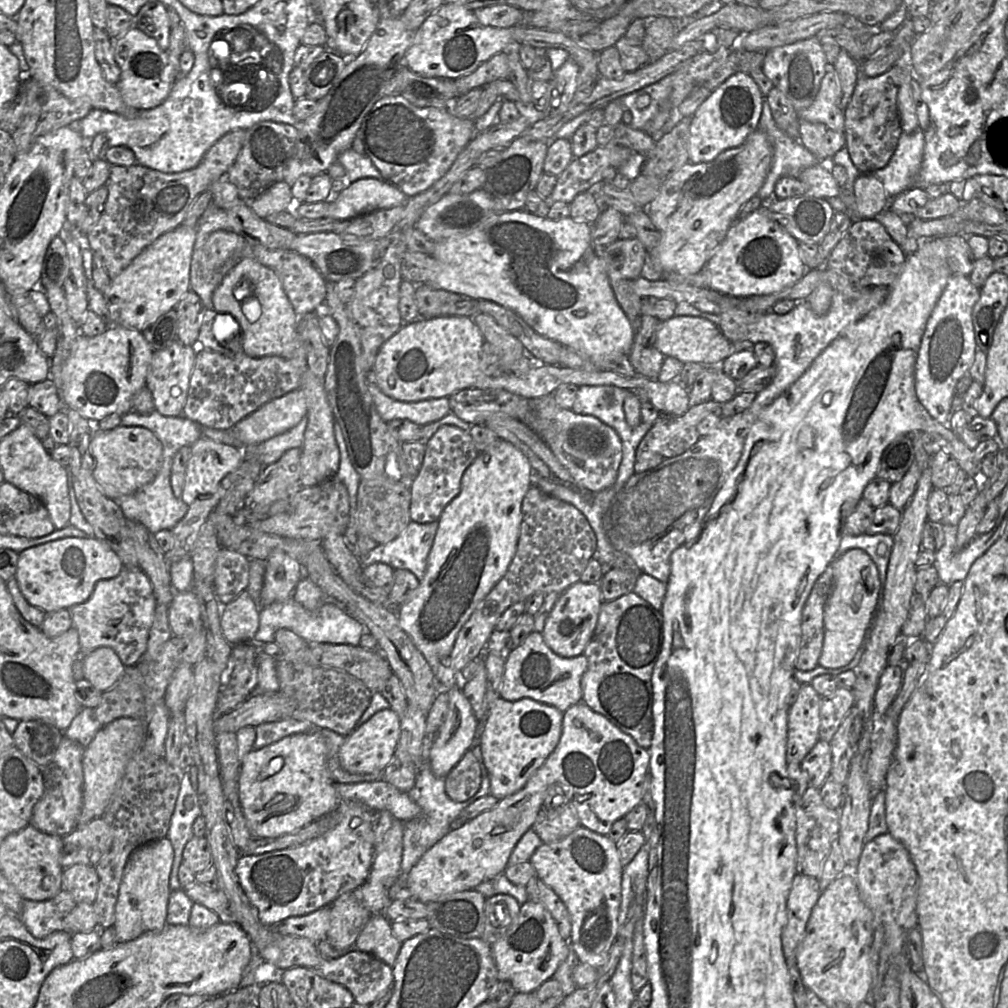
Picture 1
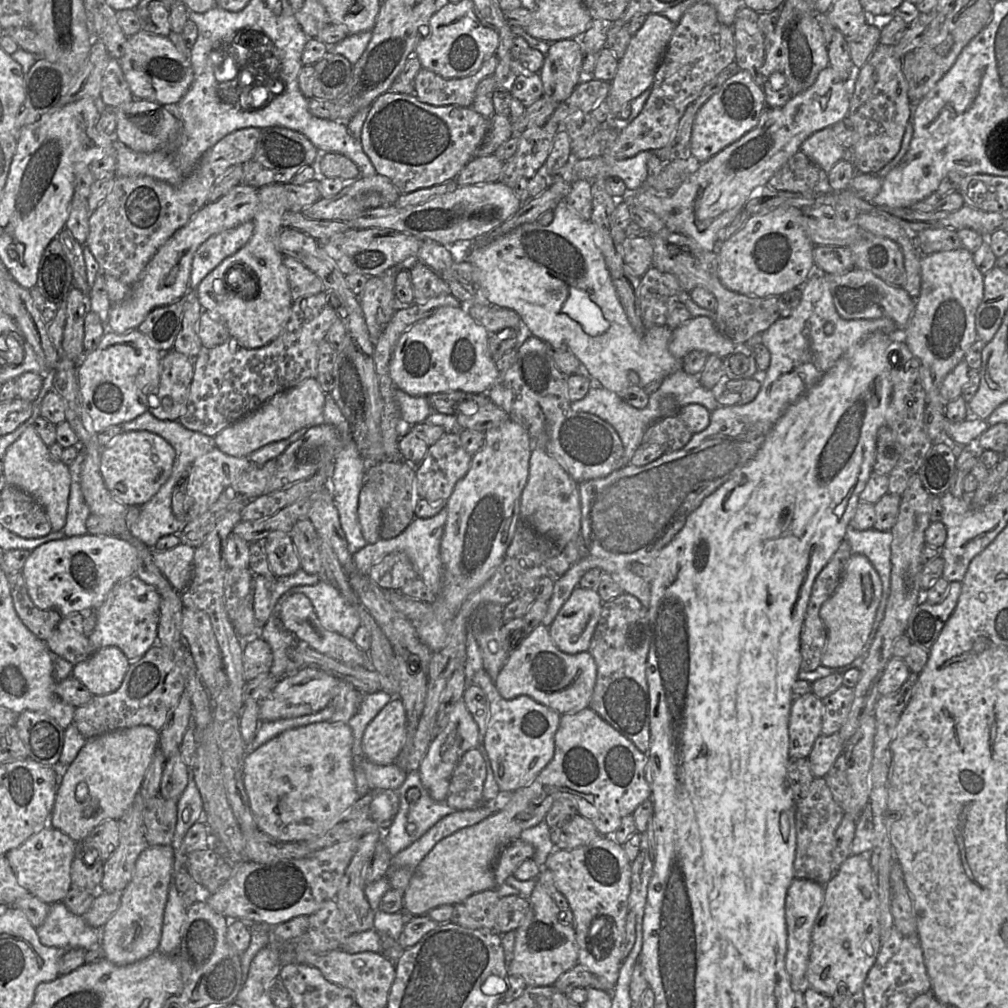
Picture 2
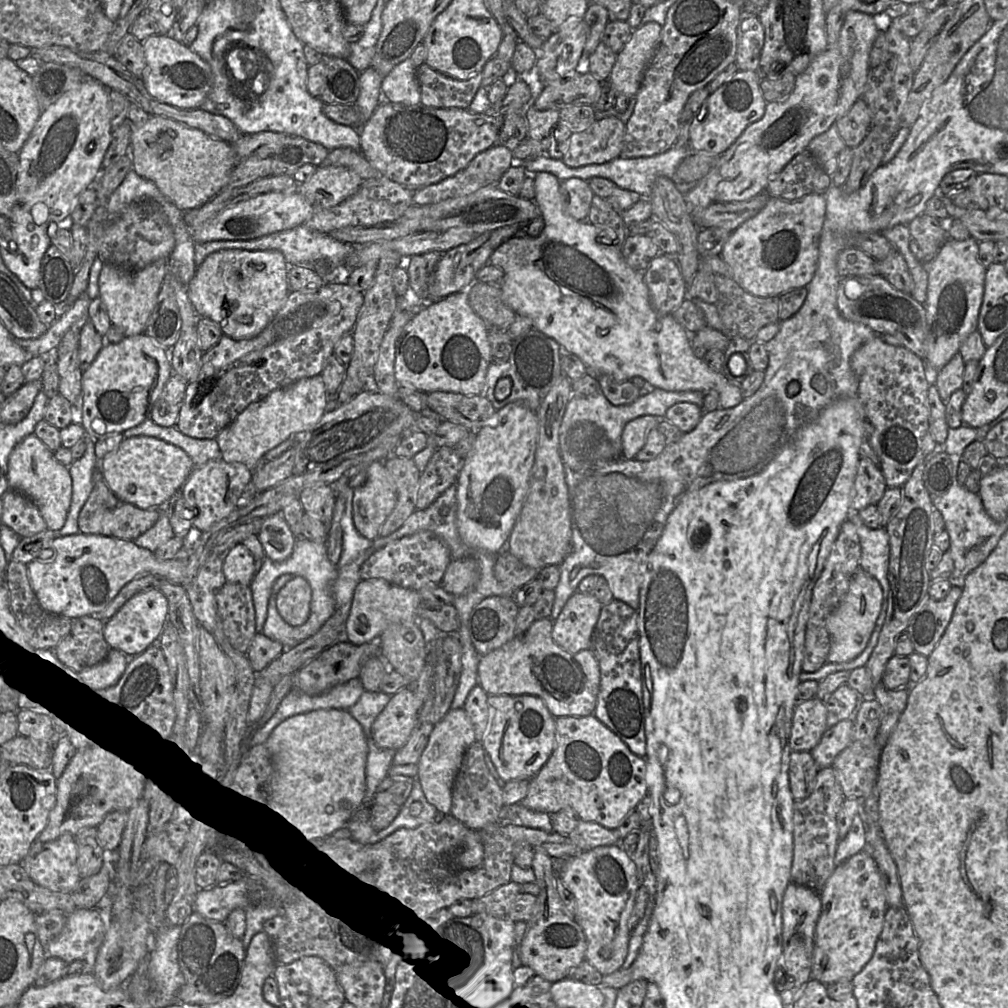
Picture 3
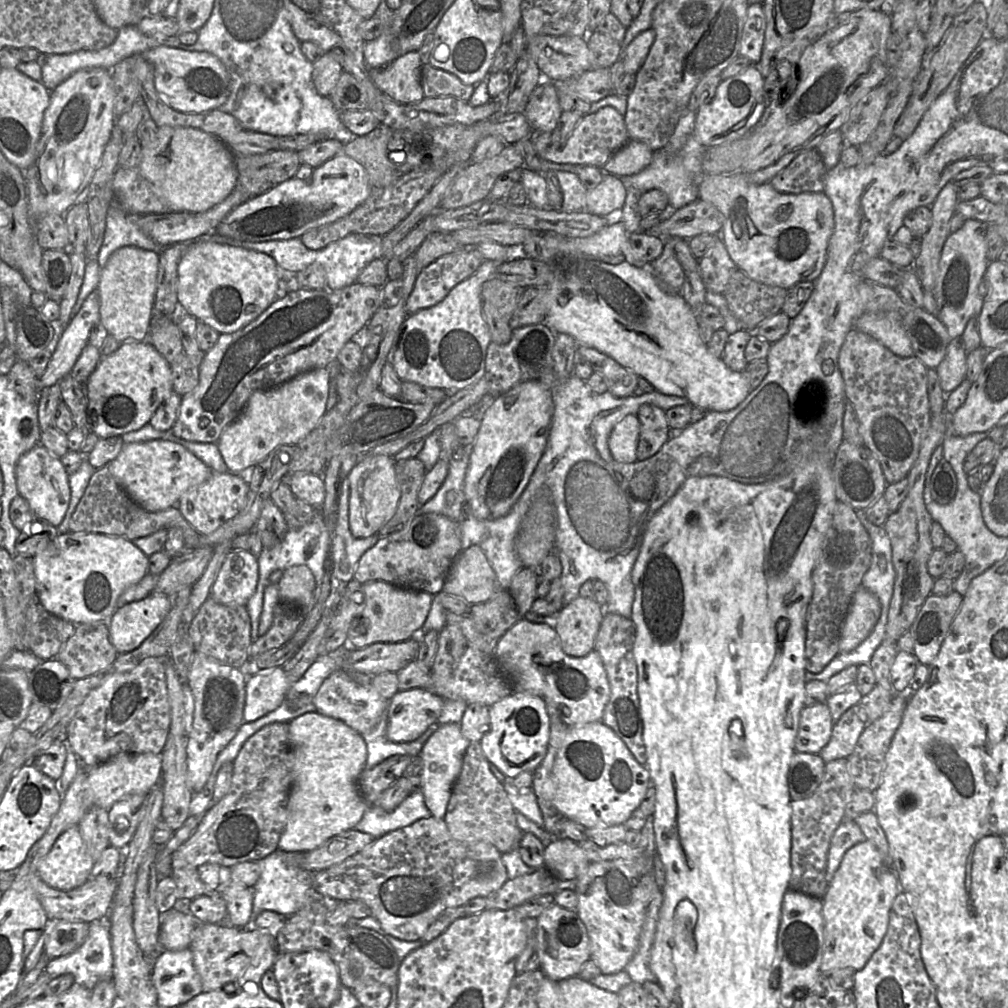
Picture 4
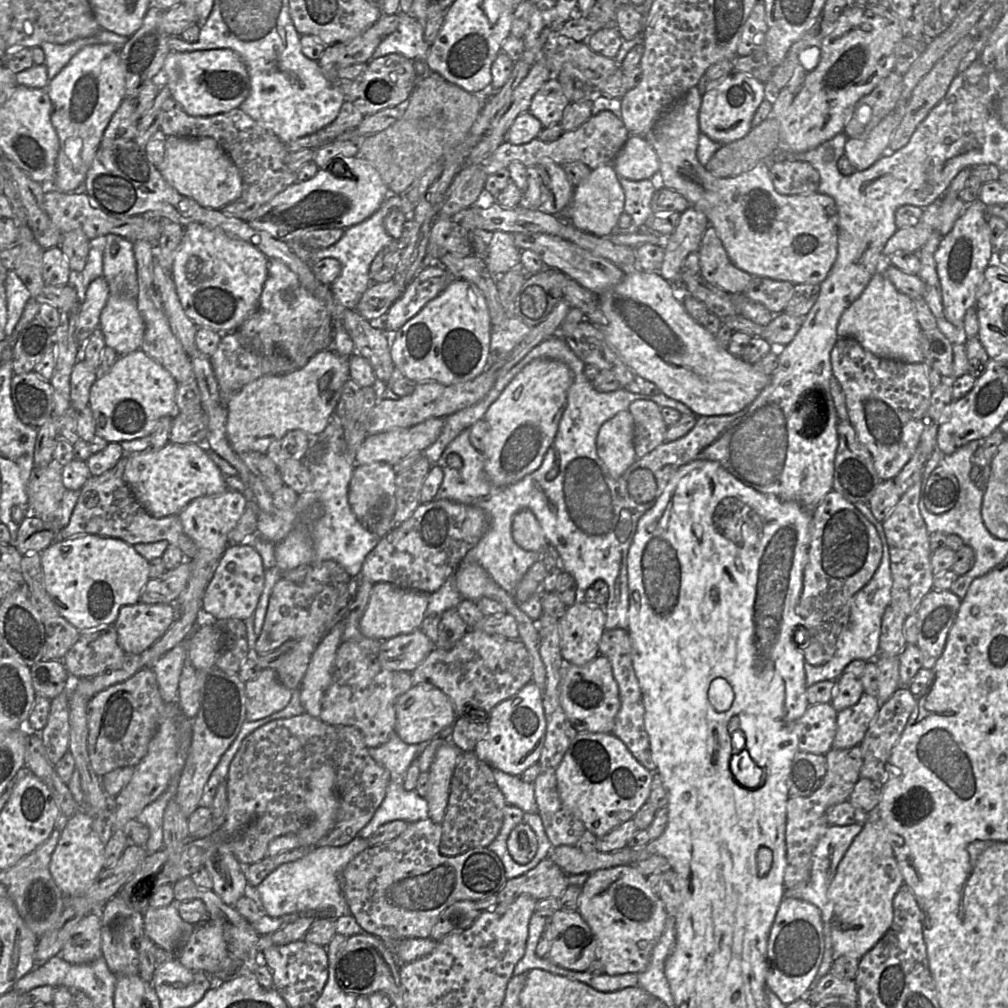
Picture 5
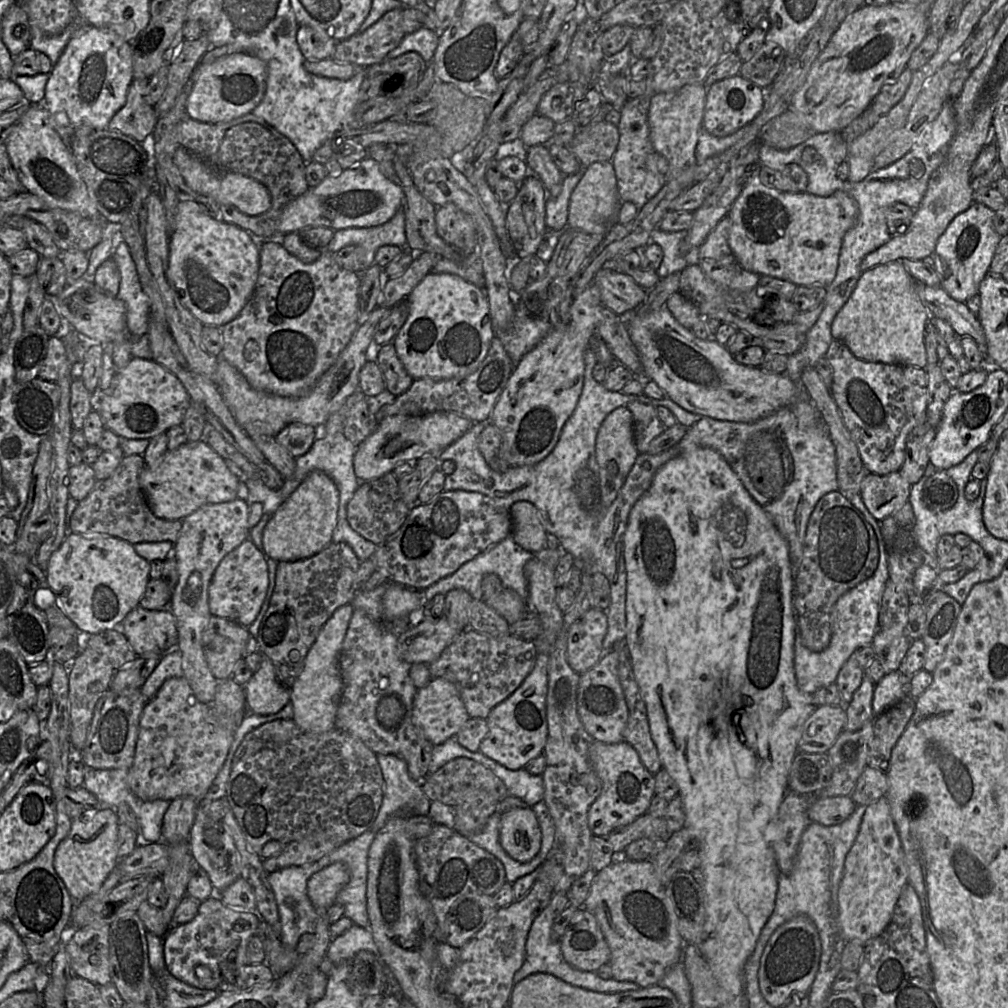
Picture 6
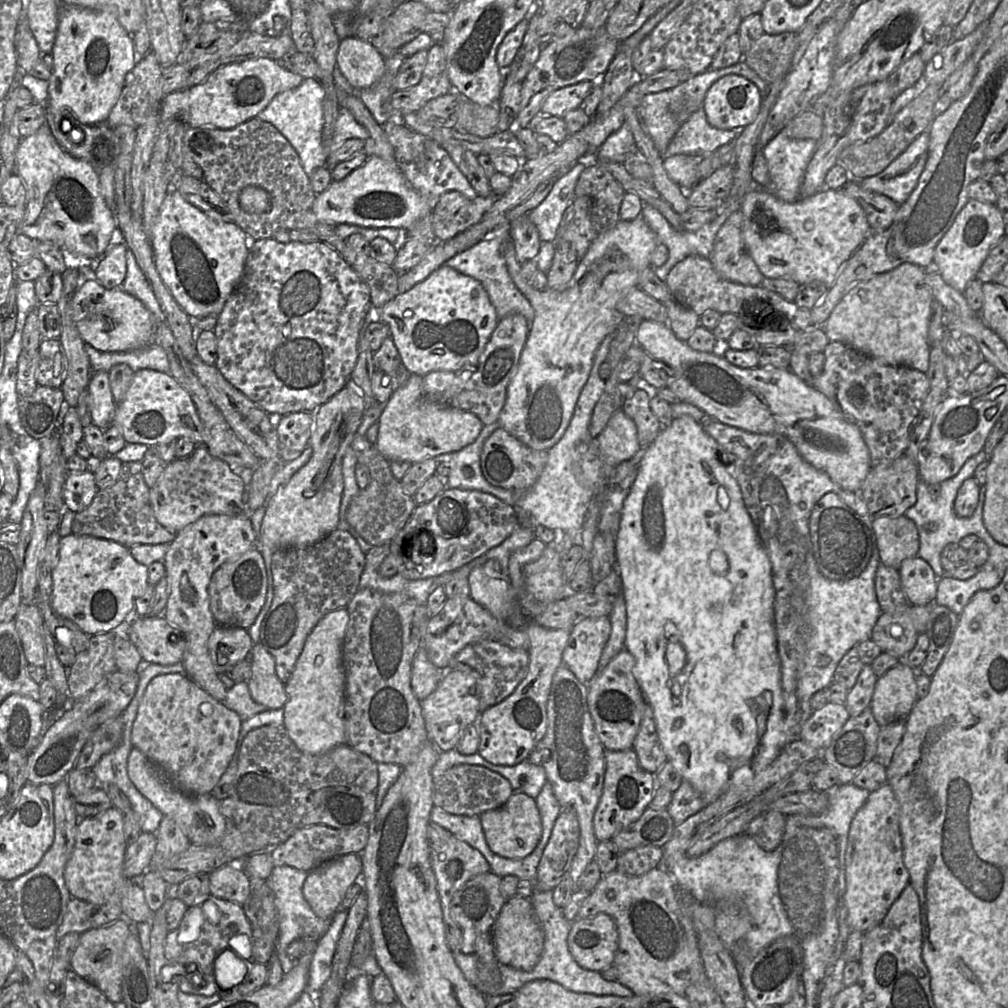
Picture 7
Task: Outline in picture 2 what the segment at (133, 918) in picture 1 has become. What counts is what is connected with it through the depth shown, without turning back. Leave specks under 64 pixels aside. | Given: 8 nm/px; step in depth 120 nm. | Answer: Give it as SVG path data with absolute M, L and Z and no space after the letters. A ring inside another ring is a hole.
M155 845L141 852L132 878L122 891L119 908L99 929L105 959L116 965L124 966L157 952L173 862L172 845Z

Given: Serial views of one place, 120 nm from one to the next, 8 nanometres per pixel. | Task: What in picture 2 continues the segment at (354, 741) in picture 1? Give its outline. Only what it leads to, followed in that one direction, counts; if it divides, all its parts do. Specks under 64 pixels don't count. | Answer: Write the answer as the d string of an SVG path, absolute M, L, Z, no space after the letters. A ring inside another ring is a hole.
M393 697L364 731L362 749L366 759L379 765L394 763L406 739L406 725L402 700Z

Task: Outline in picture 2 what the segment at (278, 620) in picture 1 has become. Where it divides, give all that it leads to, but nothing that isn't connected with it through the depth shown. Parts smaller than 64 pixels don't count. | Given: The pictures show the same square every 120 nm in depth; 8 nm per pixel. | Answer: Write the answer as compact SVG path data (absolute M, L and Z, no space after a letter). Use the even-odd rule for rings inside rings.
M320 581L315 585L299 585L290 588L281 598L279 604L294 593L303 593L311 601L316 615L326 629L346 638L353 638L361 625L358 612L348 605L338 590L330 583Z

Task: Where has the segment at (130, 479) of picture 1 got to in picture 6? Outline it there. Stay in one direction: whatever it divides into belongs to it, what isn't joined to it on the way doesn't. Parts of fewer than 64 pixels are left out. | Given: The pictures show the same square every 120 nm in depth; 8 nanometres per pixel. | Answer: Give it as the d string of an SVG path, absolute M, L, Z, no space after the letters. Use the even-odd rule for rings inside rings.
M202 440L167 450L153 465L144 466L139 475L139 485L151 512L164 520L182 521L204 505L236 499L239 482L225 460Z

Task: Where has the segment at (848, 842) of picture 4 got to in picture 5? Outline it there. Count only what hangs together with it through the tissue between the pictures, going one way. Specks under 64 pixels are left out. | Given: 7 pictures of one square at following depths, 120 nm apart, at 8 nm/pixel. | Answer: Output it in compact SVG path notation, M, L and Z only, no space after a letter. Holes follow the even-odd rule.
M851 824L851 825L831 825L827 828L824 835L819 839L815 849L812 853L812 866L810 879L807 882L801 883L793 888L785 889L784 896L790 898L800 899L809 902L819 908L821 912L823 922L823 934L824 934L824 955L819 967L818 973L814 979L813 986L815 986L819 980L830 973L832 964L834 962L833 944L830 932L830 904L828 900L828 889L832 880L834 879L837 871L837 867L847 852L848 848L863 829L863 824Z

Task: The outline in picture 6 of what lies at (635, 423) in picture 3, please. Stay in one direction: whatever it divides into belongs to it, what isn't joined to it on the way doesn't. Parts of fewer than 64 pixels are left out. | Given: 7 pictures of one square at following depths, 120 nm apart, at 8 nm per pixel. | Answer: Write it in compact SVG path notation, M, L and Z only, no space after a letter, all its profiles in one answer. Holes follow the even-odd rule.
M626 406L614 409L602 422L596 438L595 453L599 466L601 503L604 507L609 507L639 454L634 443L633 416Z

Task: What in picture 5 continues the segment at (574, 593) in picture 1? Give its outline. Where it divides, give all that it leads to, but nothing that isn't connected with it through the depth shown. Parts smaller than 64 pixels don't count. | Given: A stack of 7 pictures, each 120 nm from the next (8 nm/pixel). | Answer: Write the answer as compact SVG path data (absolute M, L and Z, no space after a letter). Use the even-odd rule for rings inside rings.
M576 601L559 619L560 649L565 661L582 666L594 660L605 631L603 607Z

